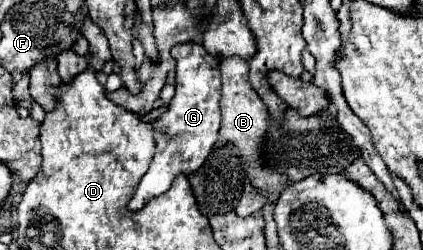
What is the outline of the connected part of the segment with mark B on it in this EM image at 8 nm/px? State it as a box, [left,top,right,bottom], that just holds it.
[220,56,288,202]

